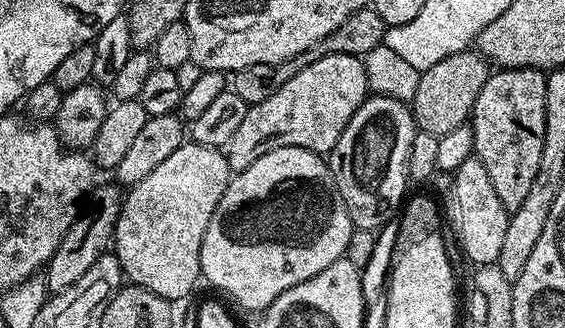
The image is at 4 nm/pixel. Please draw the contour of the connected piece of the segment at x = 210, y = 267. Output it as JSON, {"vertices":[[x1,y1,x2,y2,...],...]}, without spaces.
{"vertices":[[275,148,275,152,267,152,267,156,259,156,255,164,248,166,246,170,234,173,229,179,227,188,223,192,223,200,215,208,211,216,211,224,207,224,207,232,203,236,203,248,201,249,201,278,209,281,217,290,226,294,226,299,234,298,245,310,257,310,264,312,270,304,283,292,295,288,295,284,303,284,303,280,311,280,311,276,319,276,327,264,335,264,335,260,344,258,347,240,351,240,351,232,354,224,349,218,347,208,337,191,337,185,333,179,333,173,329,171,329,163,324,157,307,148]]}

